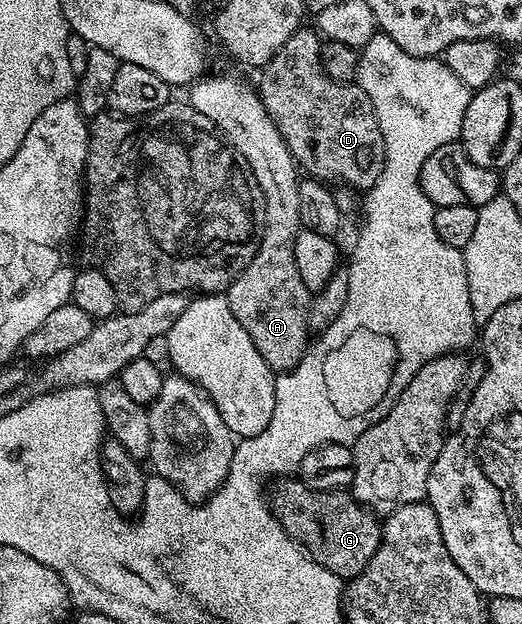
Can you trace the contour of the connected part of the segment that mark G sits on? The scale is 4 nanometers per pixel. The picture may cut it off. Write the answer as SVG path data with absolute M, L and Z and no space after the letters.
M282 479L274 490L269 490L268 504L274 510L274 517L284 527L286 535L306 550L306 554L320 567L328 567L338 579L349 579L360 575L376 553L382 542L382 527L377 517L349 492L341 489L310 489L300 479Z

